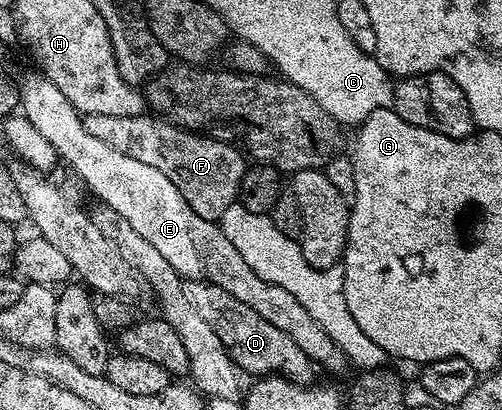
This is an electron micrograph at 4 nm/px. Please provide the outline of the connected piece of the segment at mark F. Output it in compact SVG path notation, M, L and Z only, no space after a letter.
M88 113L82 120L86 131L94 138L101 139L125 156L131 156L161 171L201 219L218 222L223 212L230 205L236 204L245 160L244 154L239 154L233 146L215 137L202 137L202 132L172 125L158 115L130 117Z

